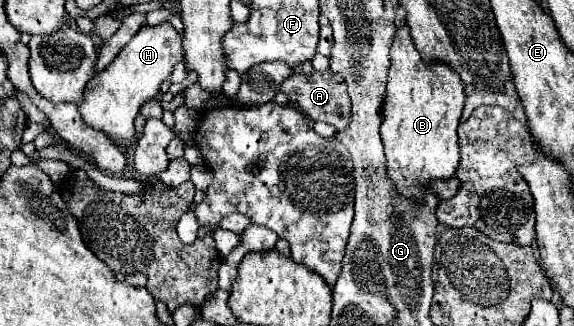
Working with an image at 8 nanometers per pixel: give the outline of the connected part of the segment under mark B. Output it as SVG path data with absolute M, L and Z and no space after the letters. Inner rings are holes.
M407 23L397 27L389 51L391 67L387 75L387 97L381 123L387 173L401 195L421 199L431 179L447 179L455 175L459 163L457 125L465 105L465 87L457 71L447 63L423 61L421 53L413 45Z

